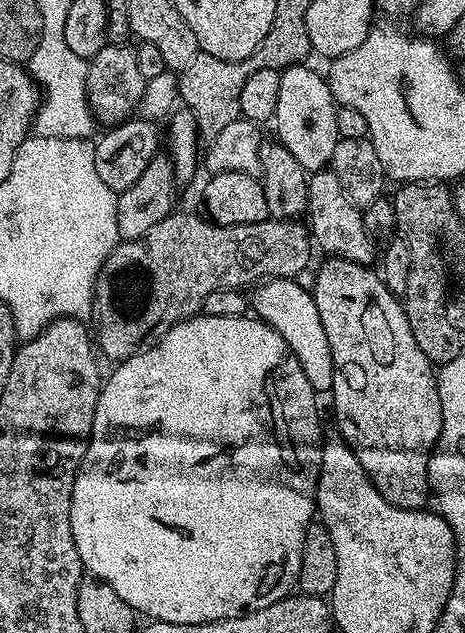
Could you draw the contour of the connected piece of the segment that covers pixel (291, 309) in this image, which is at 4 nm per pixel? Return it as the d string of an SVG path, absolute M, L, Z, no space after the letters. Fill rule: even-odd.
M296 279L264 280L252 288L251 311L268 327L275 328L279 337L283 337L283 341L287 341L287 345L295 353L299 365L303 365L303 369L307 373L307 381L311 381L314 389L332 388L331 345L327 342L327 333L323 330L323 320L319 317L319 309L315 305L310 288L299 285Z

